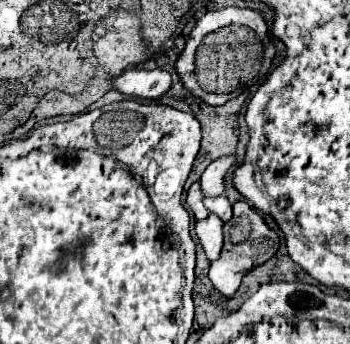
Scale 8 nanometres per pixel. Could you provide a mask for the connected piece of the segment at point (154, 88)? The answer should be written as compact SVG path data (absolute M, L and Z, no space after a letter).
M128 69L114 77L112 89L120 91L124 95L140 97L140 99L158 99L162 97L172 83L170 73L154 69L154 71L144 71L144 69Z

